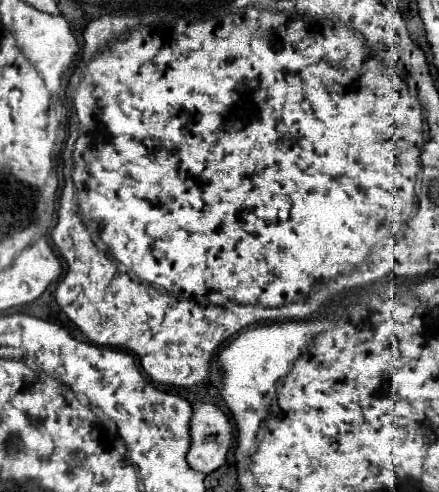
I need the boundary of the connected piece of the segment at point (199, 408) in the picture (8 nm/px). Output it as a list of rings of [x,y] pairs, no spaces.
[[[196,402],[192,408],[192,446],[188,450],[188,464],[198,472],[210,474],[226,464],[226,456],[232,448],[234,428],[228,416],[214,404]]]

